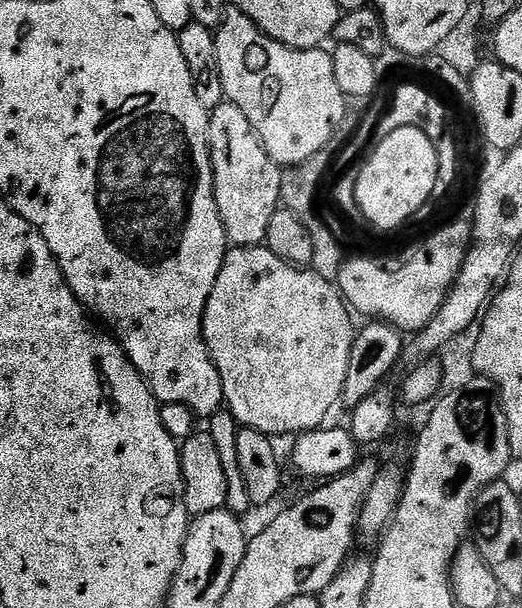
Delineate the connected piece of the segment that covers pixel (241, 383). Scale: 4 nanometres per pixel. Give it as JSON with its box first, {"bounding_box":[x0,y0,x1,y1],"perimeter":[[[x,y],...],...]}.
{"bounding_box":[201,244,355,436],"perimeter":[[[262,244],[259,246],[239,246],[230,249],[223,260],[223,268],[219,272],[219,276],[215,280],[215,288],[211,288],[211,296],[207,300],[207,308],[205,309],[205,319],[201,325],[201,330],[205,334],[205,343],[209,349],[209,359],[215,364],[215,368],[219,372],[219,376],[223,380],[223,392],[225,393],[224,405],[235,416],[238,426],[247,430],[258,430],[270,436],[278,436],[277,434],[290,434],[296,436],[305,433],[306,430],[315,430],[326,425],[325,417],[333,410],[333,405],[336,402],[342,401],[345,393],[345,381],[347,380],[347,364],[351,364],[351,348],[353,347],[353,339],[355,337],[355,325],[353,326],[354,315],[351,313],[350,307],[347,305],[344,298],[341,297],[341,291],[337,289],[336,285],[330,279],[324,278],[316,274],[311,268],[298,268],[289,266],[283,260],[279,260],[279,256],[275,256],[275,252],[271,252],[269,247]]]}

